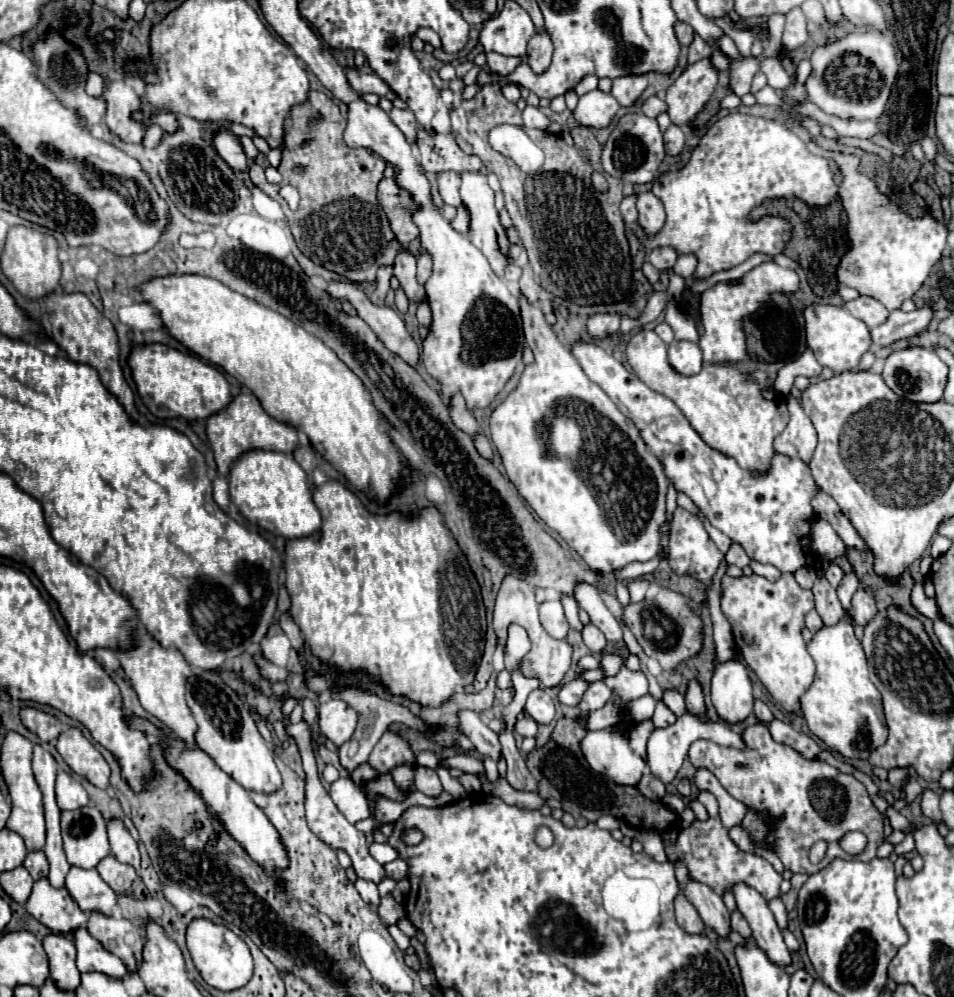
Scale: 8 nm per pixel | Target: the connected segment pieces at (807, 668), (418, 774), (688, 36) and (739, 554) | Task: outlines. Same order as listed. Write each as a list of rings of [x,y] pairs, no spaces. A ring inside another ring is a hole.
[[[782,574],[776,582],[768,582],[762,576],[722,578],[722,612],[728,618],[734,634],[736,648],[744,662],[756,672],[770,696],[788,712],[798,712],[798,698],[808,690],[814,680],[814,660],[806,652],[802,640],[804,614],[814,608],[814,596],[796,584],[792,574]]]
[[[416,766],[414,770],[414,788],[424,792],[426,796],[438,796],[442,792],[442,784],[436,772],[430,768],[422,768],[422,766]]]
[[[676,22],[676,38],[678,38],[678,42],[680,44],[684,44],[684,46],[688,46],[690,42],[692,42],[692,28],[688,28],[688,24],[684,24],[684,22]]]
[[[732,544],[732,548],[726,552],[726,560],[728,560],[728,564],[734,564],[738,568],[744,568],[750,564],[750,558],[742,550],[742,546],[738,546],[738,544]]]

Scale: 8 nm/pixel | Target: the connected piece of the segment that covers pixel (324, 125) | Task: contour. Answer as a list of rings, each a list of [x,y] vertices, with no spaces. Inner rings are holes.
[[[310,90],[308,100],[296,104],[288,114],[288,120],[284,120],[285,150],[278,172],[284,178],[282,184],[292,184],[300,192],[300,206],[296,212],[292,212],[278,194],[280,184],[270,184],[266,180],[260,164],[250,162],[250,178],[254,186],[282,204],[290,230],[304,256],[356,284],[372,284],[378,266],[392,264],[394,256],[402,250],[402,244],[392,234],[376,200],[376,188],[382,180],[386,162],[368,148],[348,148],[342,140],[344,128],[346,118],[340,114],[340,108],[332,98],[314,90]],[[314,112],[324,114],[324,120],[315,124]]]

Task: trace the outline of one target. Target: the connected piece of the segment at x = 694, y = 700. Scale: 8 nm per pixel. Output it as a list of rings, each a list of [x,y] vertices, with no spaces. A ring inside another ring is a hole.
[[[694,678],[688,682],[686,688],[686,710],[696,716],[698,720],[708,720],[706,716],[706,702],[704,702],[704,690],[700,686],[700,682]]]

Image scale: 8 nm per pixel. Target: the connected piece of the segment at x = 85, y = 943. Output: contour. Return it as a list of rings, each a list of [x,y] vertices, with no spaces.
[[[84,926],[74,932],[74,944],[78,950],[76,966],[80,972],[102,972],[116,980],[126,980],[130,976],[126,964],[92,938]]]

